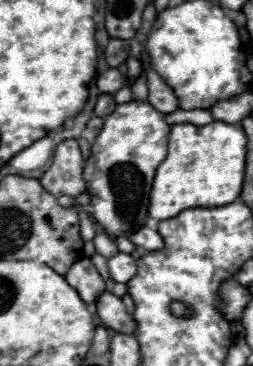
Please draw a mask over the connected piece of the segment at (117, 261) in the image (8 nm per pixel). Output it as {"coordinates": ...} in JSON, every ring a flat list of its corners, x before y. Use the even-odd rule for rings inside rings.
{"coordinates":[[118,252,116,256,112,256,108,260,108,268,110,268,110,276,114,282,126,284,136,276,136,260,124,252]]}

